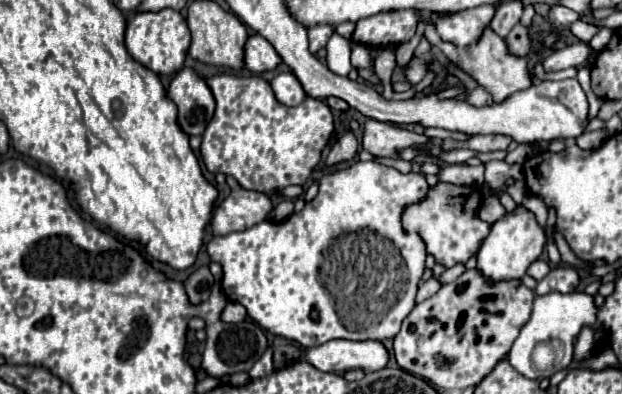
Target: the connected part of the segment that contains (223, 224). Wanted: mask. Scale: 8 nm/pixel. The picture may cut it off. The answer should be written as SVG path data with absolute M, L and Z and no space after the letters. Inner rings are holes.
M227 176L226 182L232 183L231 192L214 212L214 236L224 236L230 232L252 228L254 224L264 222L266 216L272 212L272 202L266 194L244 190L232 176Z

